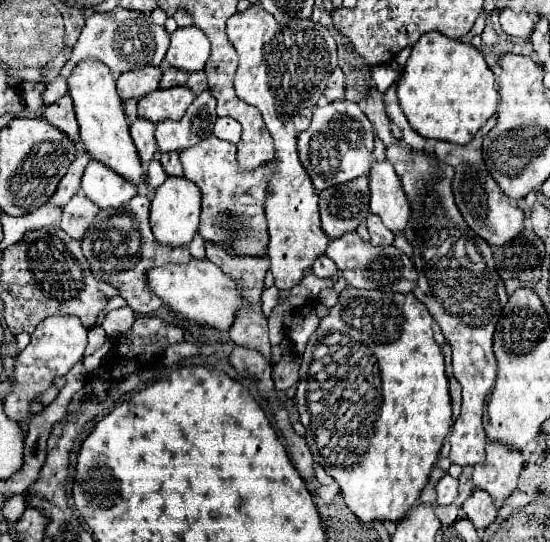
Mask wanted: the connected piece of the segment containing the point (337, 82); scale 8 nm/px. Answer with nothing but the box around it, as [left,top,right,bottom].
[325,68,345,102]

